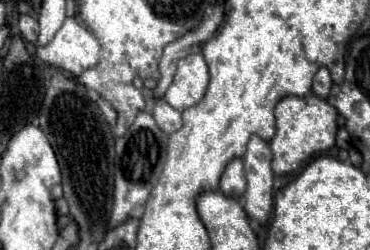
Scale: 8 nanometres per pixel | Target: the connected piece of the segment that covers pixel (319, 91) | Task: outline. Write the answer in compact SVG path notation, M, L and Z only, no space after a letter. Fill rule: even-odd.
M319 68L319 72L313 78L313 88L311 88L313 94L315 96L321 96L321 98L327 98L331 86L333 86L333 80L331 80L329 70L327 68Z

